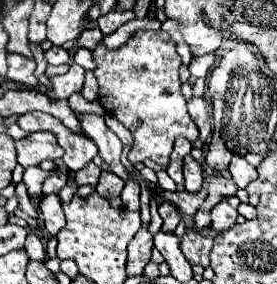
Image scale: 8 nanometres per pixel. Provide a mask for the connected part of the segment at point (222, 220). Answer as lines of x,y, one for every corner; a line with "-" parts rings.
221,201
221,203
215,205
213,211
211,211
211,219
213,219
211,227
213,227
215,231
227,231
229,227
235,225
237,215
239,215
237,209
233,209
227,201

